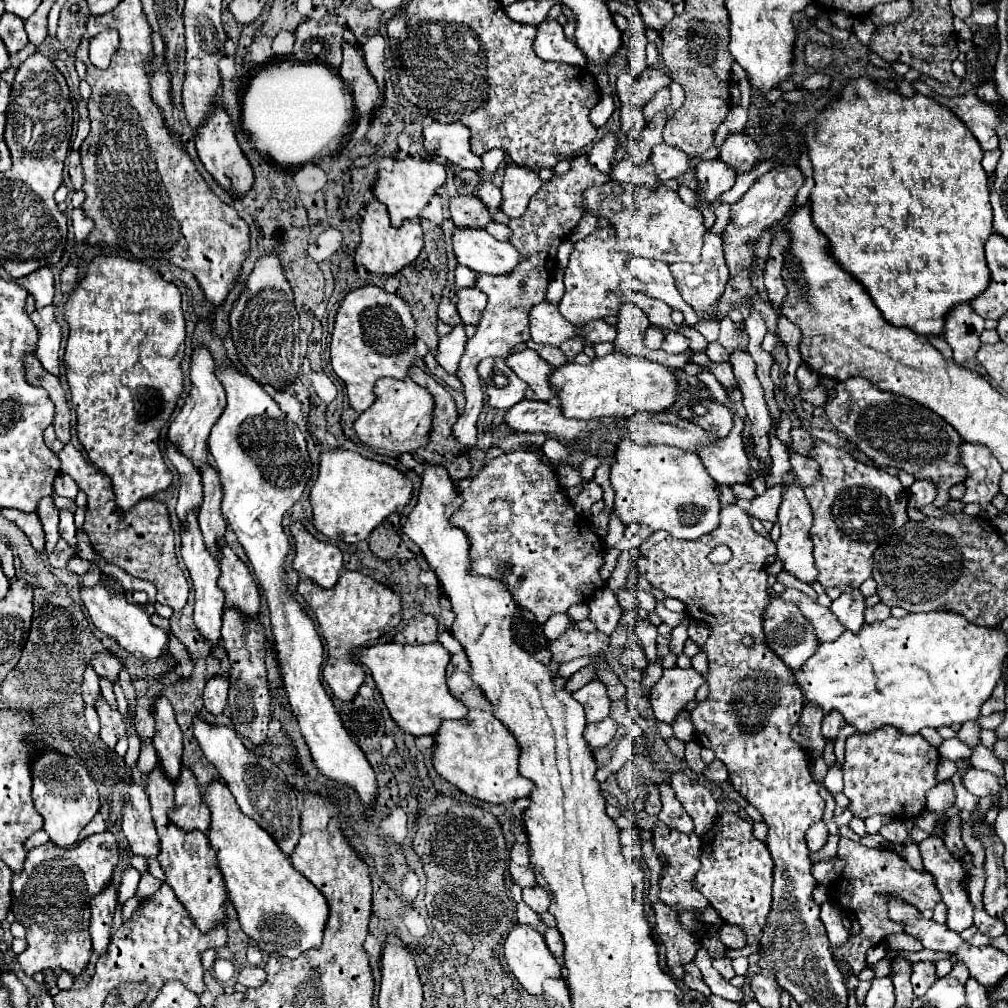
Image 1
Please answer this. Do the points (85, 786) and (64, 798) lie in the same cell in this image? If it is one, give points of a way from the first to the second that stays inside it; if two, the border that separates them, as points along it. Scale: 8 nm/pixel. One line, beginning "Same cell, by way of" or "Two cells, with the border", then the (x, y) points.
Same cell, by way of (74, 788)

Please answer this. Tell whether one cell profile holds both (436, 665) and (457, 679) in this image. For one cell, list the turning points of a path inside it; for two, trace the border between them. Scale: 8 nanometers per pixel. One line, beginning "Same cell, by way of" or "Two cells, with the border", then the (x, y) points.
Two cells, with the border (435, 738), (443, 720), (460, 720), (467, 715), (466, 705), (450, 693), (450, 688), (447, 684), (446, 669), (450, 664), (451, 655)

